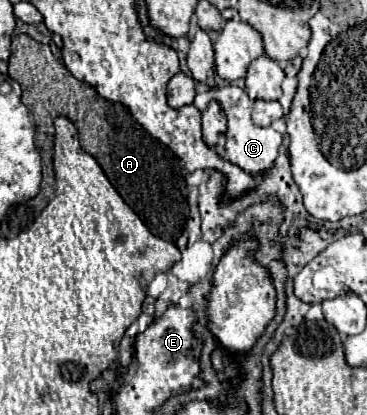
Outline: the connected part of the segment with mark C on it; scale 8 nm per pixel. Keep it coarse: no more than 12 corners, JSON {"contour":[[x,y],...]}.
{"contour":[[239,86],[197,94],[202,112],[217,100],[227,114],[223,158],[255,178],[275,166],[283,134],[251,120]]}

